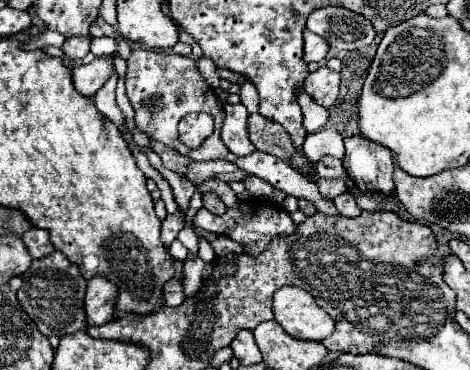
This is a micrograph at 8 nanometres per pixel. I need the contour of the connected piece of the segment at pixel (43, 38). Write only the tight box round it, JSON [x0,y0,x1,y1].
[26,29,66,49]

